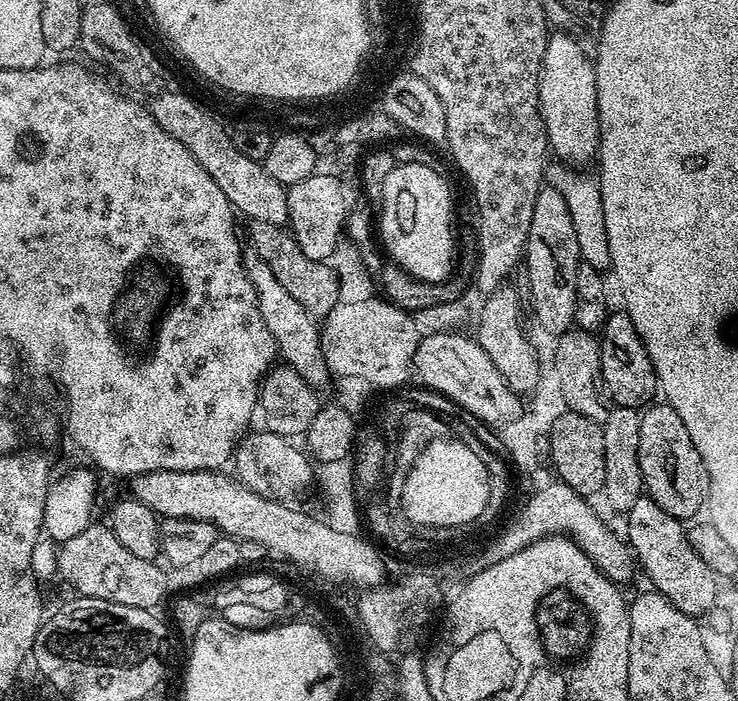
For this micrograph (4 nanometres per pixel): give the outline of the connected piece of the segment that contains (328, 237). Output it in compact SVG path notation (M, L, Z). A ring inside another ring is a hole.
M314 174L310 178L302 178L302 182L287 185L288 189L288 219L290 221L290 231L296 237L298 246L306 258L327 261L328 255L340 244L340 238L345 235L345 220L347 218L347 208L350 200L344 197L344 188L341 177L325 174Z

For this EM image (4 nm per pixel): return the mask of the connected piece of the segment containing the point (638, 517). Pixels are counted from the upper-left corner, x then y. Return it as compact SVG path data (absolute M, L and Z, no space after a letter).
M641 494L638 502L630 506L626 520L626 543L632 549L633 557L638 561L642 572L648 575L648 580L652 583L649 585L663 594L674 607L682 610L682 614L693 618L707 617L712 604L713 581L717 575L690 546L685 525L666 514L666 510L662 510L662 506L655 504L646 494Z

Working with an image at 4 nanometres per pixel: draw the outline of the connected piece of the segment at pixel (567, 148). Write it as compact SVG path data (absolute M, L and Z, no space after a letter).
M549 35L544 61L540 67L540 113L548 131L548 146L556 156L568 166L584 166L587 160L595 161L600 147L600 123L596 109L596 69L593 61L584 53L584 48L572 36Z

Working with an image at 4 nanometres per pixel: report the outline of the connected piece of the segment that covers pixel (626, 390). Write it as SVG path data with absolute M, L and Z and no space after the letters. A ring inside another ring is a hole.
M623 310L613 311L605 322L598 336L601 354L601 376L604 379L605 390L611 403L618 408L643 409L653 403L657 395L658 385L656 371L650 362L650 354L638 338L638 330L634 330L634 322L630 322L628 313Z

